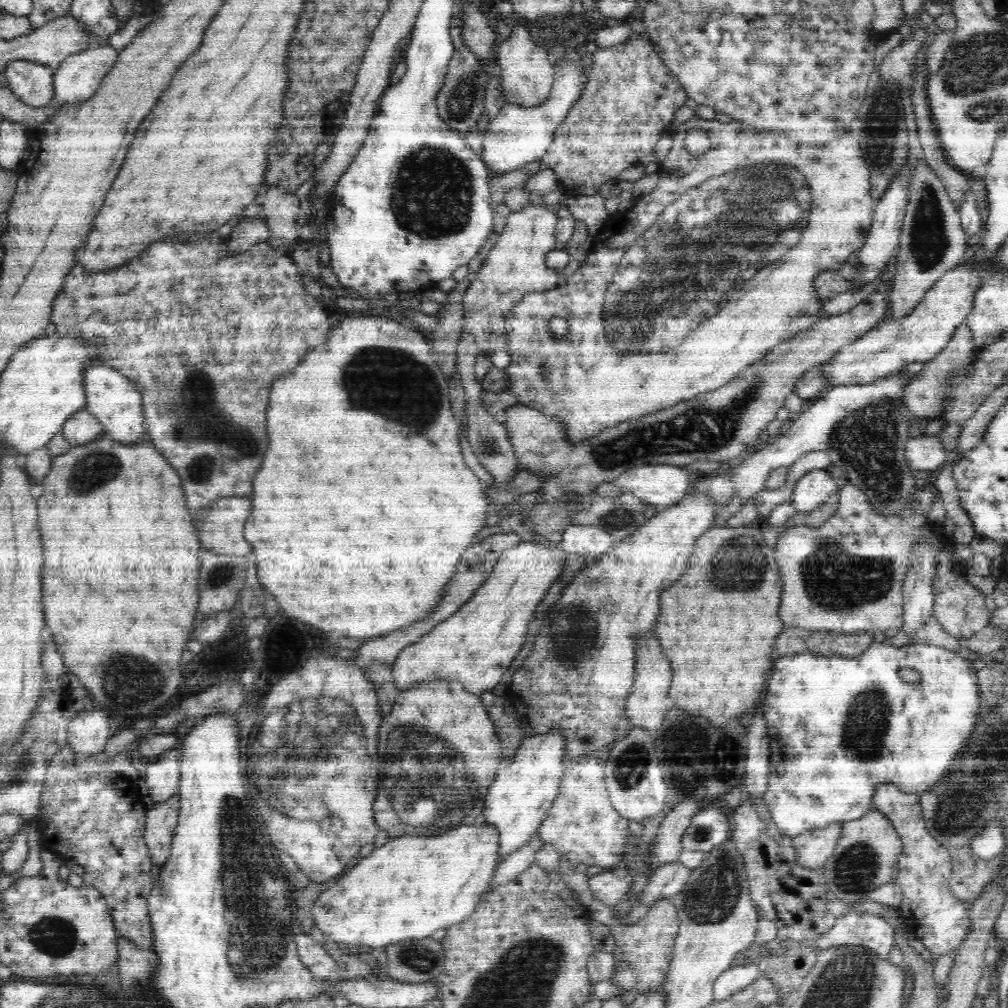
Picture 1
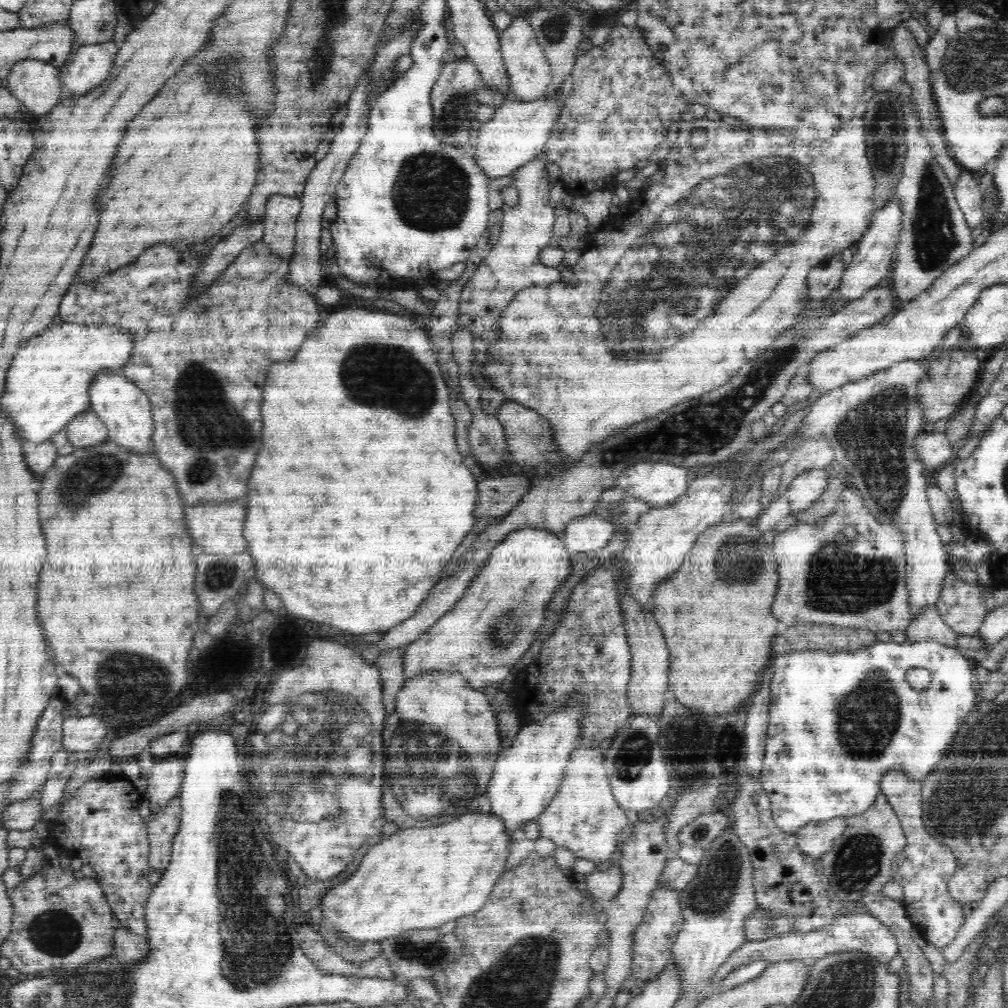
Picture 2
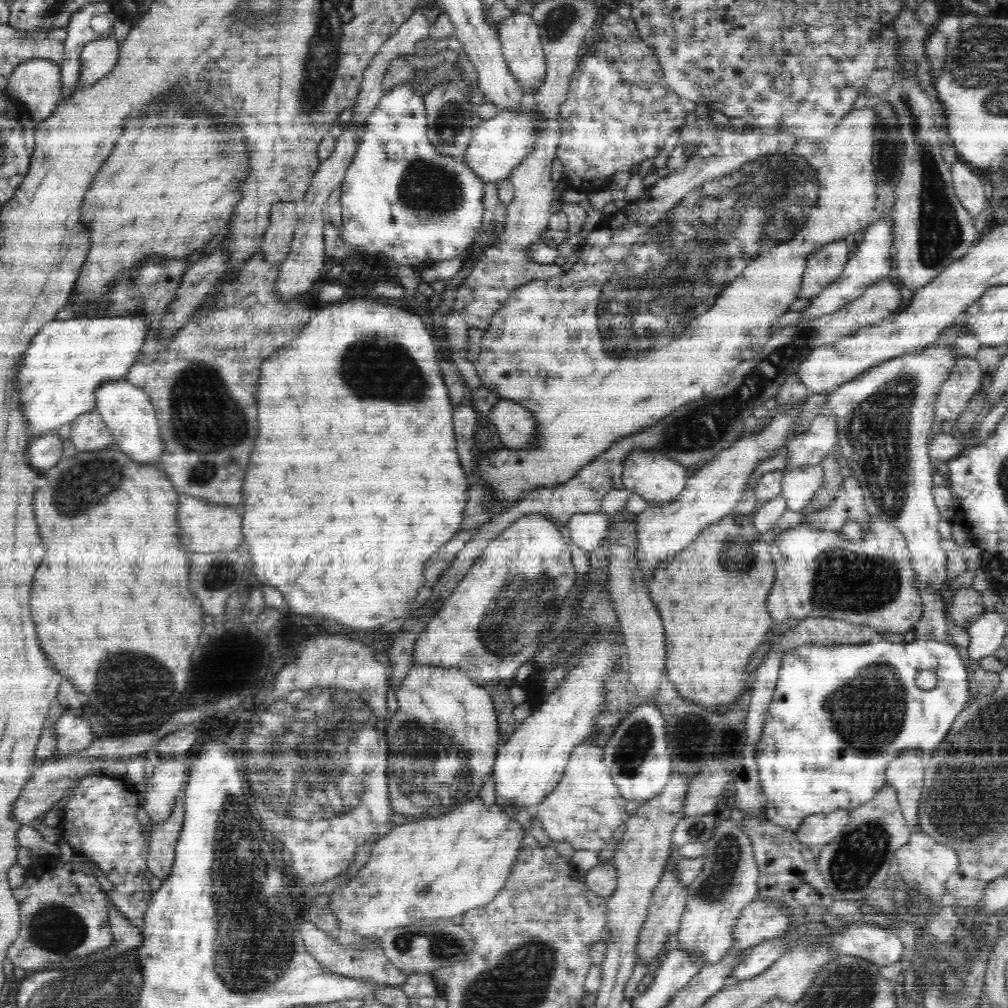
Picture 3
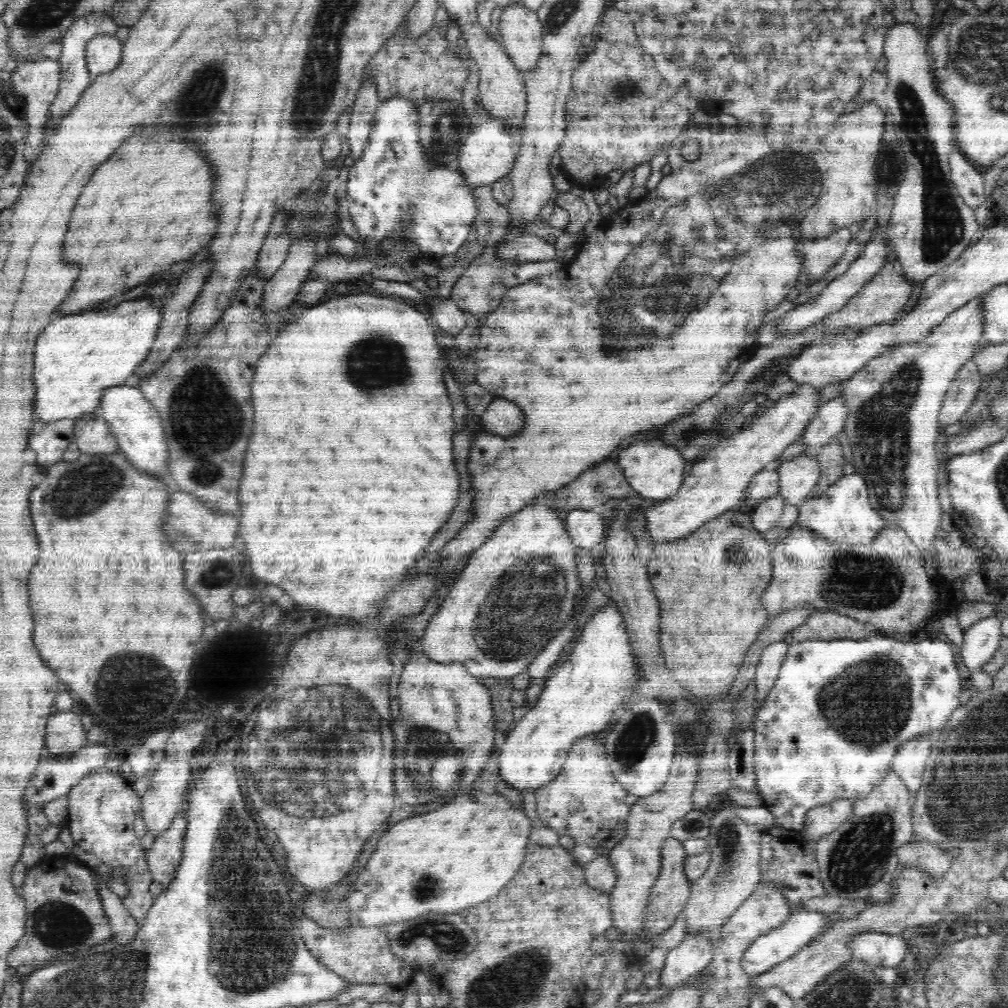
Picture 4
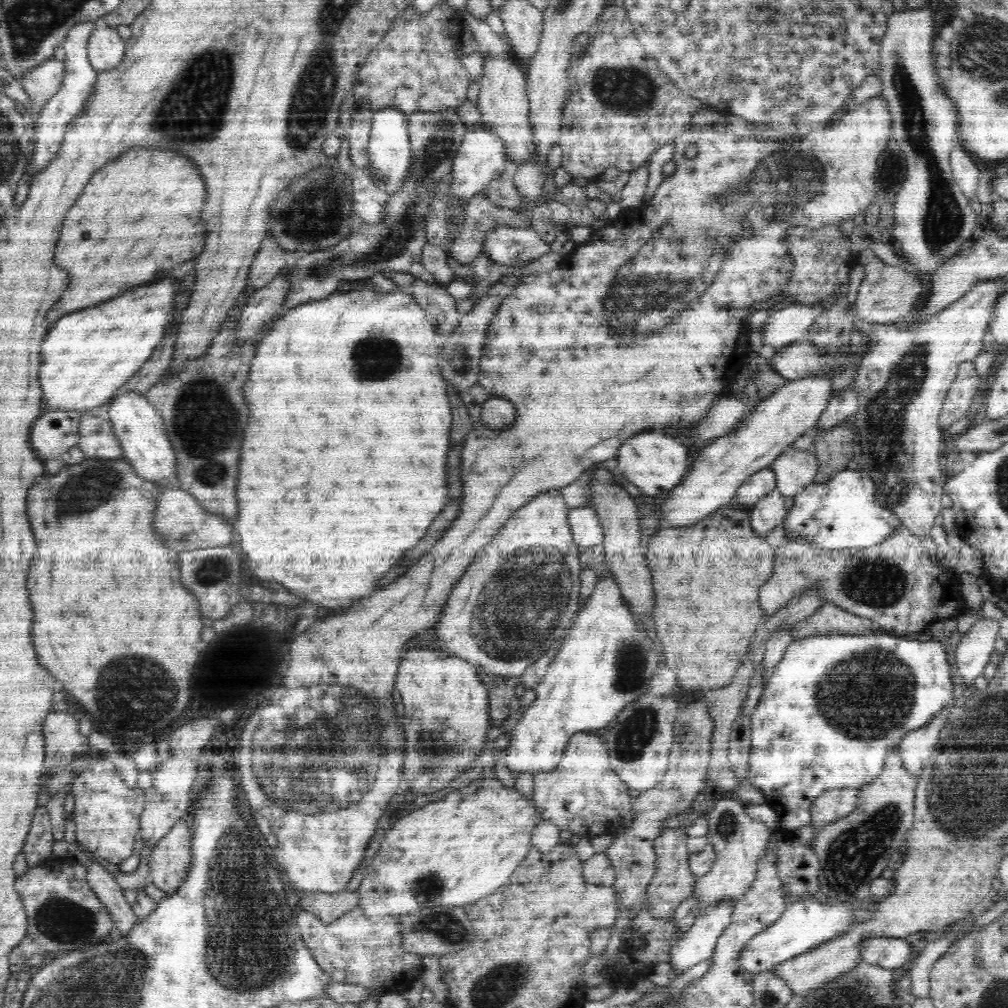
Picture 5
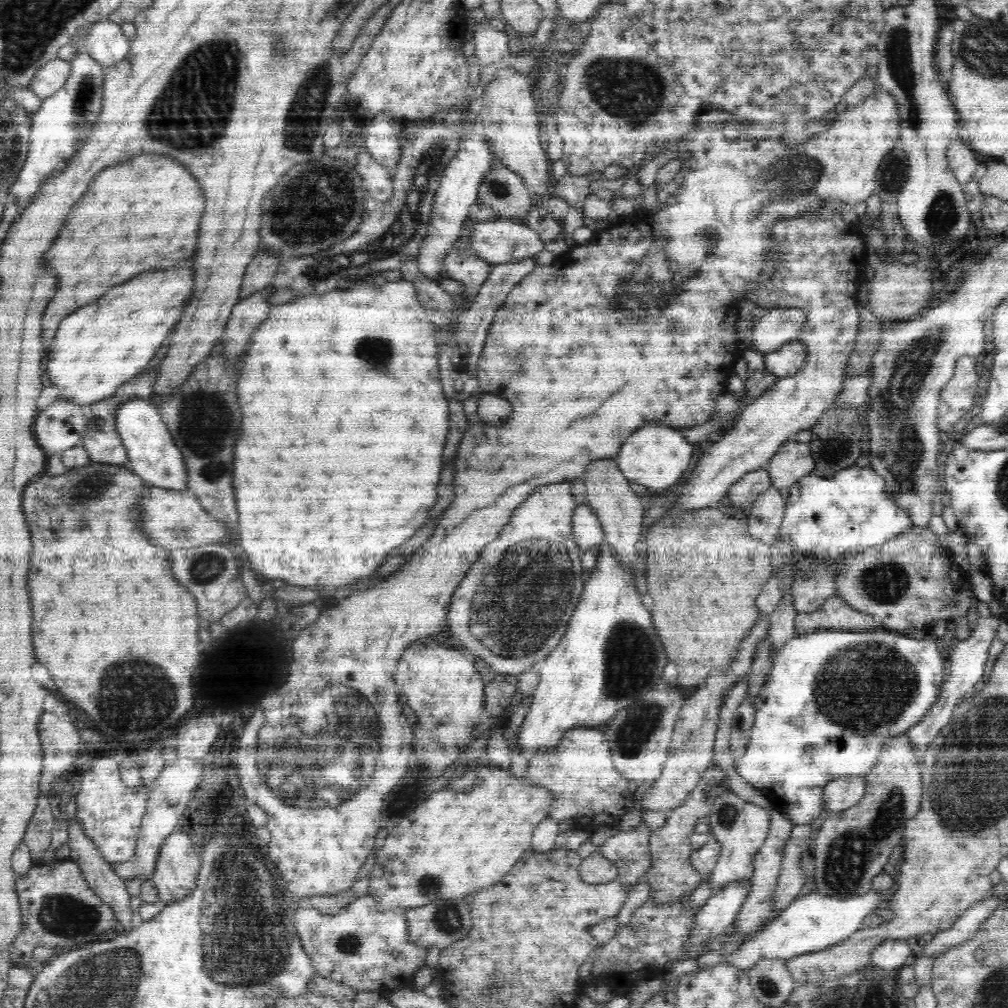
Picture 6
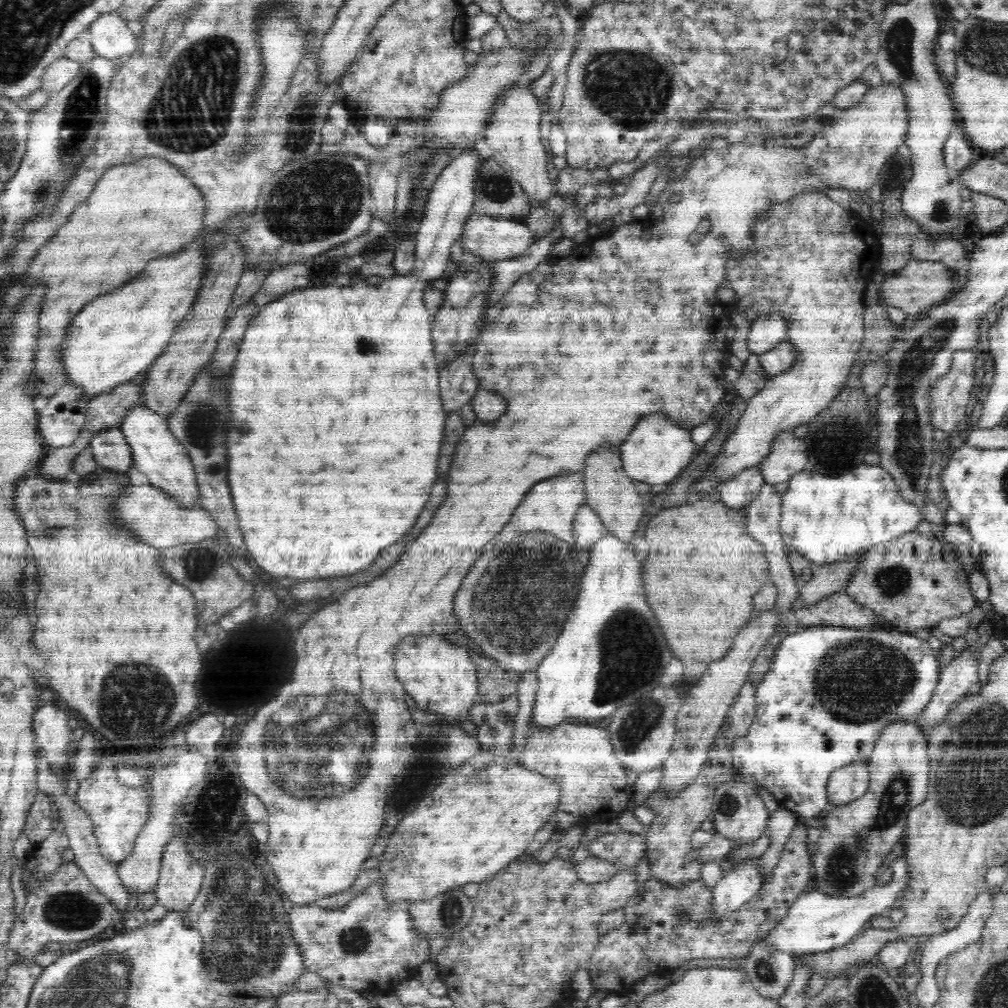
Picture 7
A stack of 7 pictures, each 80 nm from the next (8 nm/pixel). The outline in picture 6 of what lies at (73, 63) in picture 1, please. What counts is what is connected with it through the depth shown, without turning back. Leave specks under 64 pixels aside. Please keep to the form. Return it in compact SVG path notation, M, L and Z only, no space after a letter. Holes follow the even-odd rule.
M111 20L90 24L85 45L86 52L99 64L111 67L124 60L130 50L130 38Z

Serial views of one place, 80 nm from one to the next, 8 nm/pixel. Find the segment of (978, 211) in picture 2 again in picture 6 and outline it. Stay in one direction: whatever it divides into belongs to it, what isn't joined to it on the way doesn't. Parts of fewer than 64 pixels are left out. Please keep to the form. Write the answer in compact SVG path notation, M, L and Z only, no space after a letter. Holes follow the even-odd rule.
M954 140L947 152L947 161L951 171L954 173L956 181L966 188L973 188L976 170L978 170L978 161L972 154L972 149L965 140Z

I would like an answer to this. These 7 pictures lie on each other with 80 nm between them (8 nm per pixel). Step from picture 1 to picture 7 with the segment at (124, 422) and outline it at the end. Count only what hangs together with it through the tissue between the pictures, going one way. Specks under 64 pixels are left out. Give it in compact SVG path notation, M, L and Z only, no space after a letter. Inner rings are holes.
M136 405L127 410L119 429L131 448L132 468L146 474L150 484L172 495L180 505L193 507L199 505L199 494L194 467L186 449L170 432L167 419L148 409L146 405Z

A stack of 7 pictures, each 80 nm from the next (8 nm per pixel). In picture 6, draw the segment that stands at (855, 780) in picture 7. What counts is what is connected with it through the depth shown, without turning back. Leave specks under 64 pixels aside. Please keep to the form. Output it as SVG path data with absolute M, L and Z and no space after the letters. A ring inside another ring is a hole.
M861 776L830 780L823 793L823 816L840 813L856 806L865 794L866 785L867 779Z

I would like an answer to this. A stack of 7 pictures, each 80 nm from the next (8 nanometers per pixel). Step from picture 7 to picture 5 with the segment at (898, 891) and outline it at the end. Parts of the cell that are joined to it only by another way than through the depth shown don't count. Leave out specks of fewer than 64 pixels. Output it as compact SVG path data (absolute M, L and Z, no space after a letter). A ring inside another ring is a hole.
M810 895L788 901L782 916L774 924L770 924L766 930L759 931L756 936L753 936L749 944L740 952L738 956L740 966L751 974L771 970L785 960L818 948L820 944L836 938L835 936L846 932L850 925L857 922L852 913L856 910L856 902L820 903L812 898L813 895Z

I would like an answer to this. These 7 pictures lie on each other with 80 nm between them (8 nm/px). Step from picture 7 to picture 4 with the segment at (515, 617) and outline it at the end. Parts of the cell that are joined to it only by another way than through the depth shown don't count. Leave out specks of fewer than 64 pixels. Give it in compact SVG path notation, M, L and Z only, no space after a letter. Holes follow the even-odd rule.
M533 504L522 508L514 515L506 518L500 526L491 534L490 538L481 544L474 554L470 556L468 564L462 568L462 572L458 574L456 582L452 584L448 596L444 598L443 602L439 605L439 609L435 615L429 620L426 632L420 640L420 648L428 659L436 663L461 663L466 667L466 671L476 679L487 679L495 677L498 679L512 679L513 677L522 674L528 669L532 660L536 658L538 653L558 634L558 630L564 626L562 622L568 620L568 614L574 608L576 602L576 594L580 592L580 582L578 582L578 571L576 561L576 550L578 548L573 544L571 536L568 534L567 529L562 524L560 519L559 510L554 510L551 506L545 504Z

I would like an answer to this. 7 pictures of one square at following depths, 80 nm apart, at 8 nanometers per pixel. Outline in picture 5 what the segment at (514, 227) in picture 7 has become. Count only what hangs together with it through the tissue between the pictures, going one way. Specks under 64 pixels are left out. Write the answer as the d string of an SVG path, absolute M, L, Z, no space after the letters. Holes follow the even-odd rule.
M500 226L490 230L483 245L483 253L498 264L520 267L534 258L550 254L549 244L532 229Z

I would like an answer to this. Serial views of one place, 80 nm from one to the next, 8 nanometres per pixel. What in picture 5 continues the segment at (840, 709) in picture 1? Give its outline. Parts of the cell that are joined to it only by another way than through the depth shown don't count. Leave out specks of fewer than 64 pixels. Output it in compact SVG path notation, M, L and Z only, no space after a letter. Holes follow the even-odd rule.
M828 634L828 636L814 635L802 639L793 640L788 645L782 661L776 666L770 679L766 680L762 697L758 700L756 709L751 714L751 745L750 768L748 768L747 780L752 786L759 788L768 804L777 814L779 824L792 833L796 828L806 826L811 821L810 808L816 800L832 788L861 788L876 780L876 776L882 774L882 768L886 764L886 758L902 743L902 740L910 733L927 726L938 712L944 709L954 708L954 687L952 672L945 653L948 645L942 644L935 637L930 641L918 641L910 638L900 638L892 634L866 634L866 636L854 636L848 634Z

